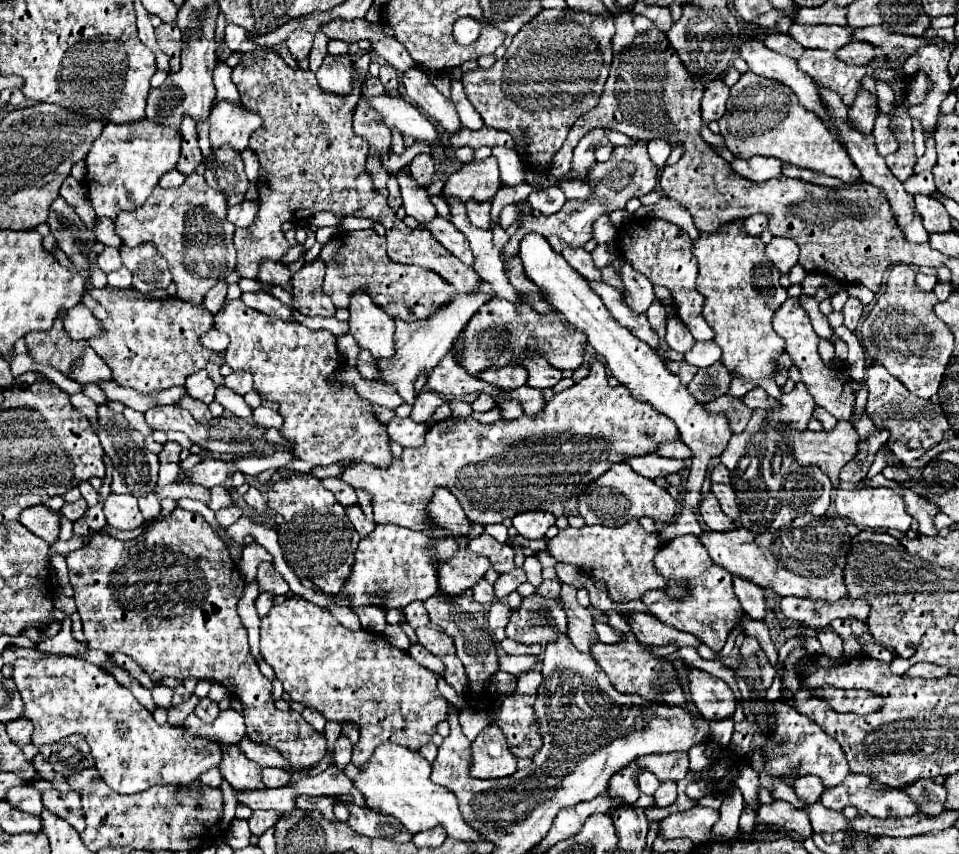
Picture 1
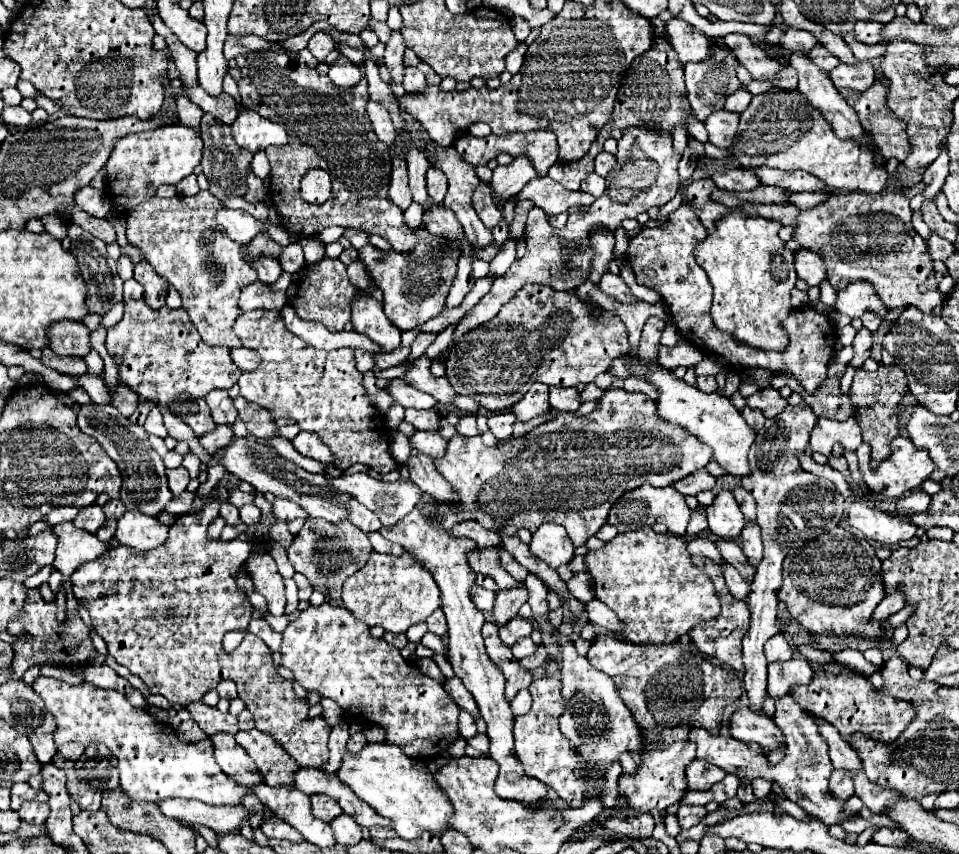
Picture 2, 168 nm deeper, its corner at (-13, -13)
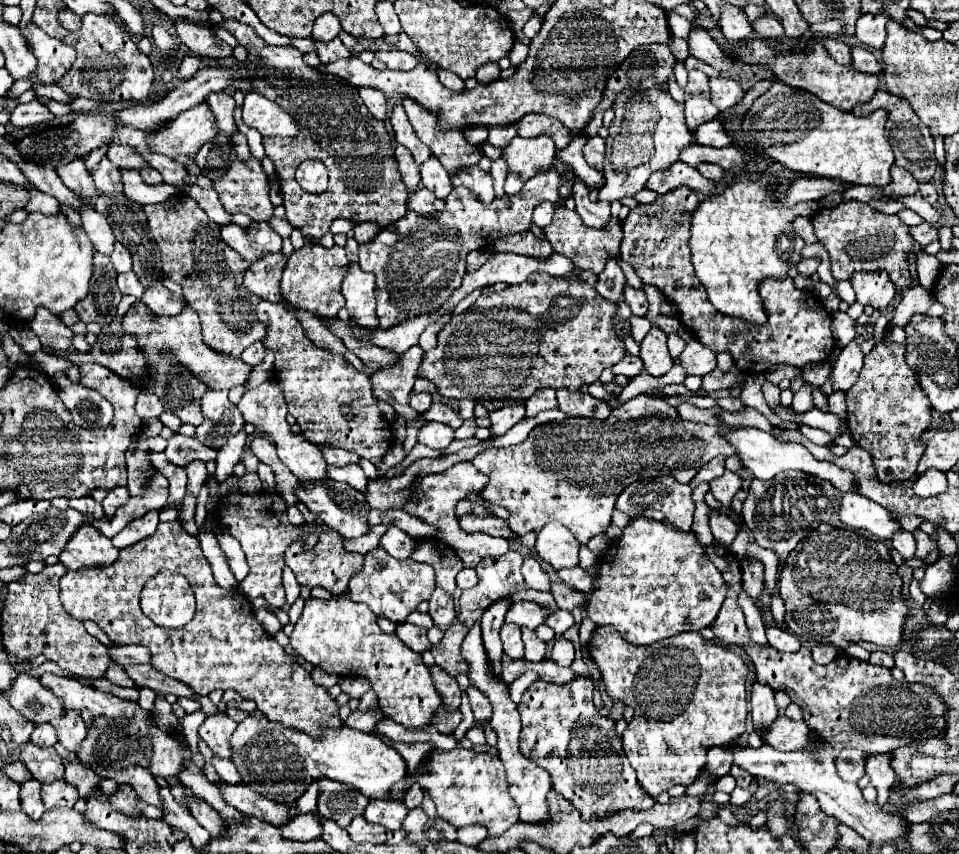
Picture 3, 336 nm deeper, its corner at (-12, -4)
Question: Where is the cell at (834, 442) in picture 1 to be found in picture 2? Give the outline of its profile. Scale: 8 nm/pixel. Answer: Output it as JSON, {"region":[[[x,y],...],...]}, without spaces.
{"region":[[[898,436],[894,442],[892,442],[892,456],[882,462],[878,468],[872,468],[870,466],[870,446],[868,444],[862,444],[858,450],[858,462],[860,462],[860,474],[864,476],[864,482],[870,486],[870,490],[874,494],[884,494],[888,498],[902,498],[904,494],[908,494],[910,490],[916,490],[920,488],[920,484],[924,480],[928,480],[932,476],[932,472],[936,470],[936,464],[932,462],[932,458],[928,456],[928,452],[924,452],[922,448],[916,448],[912,444],[912,440],[904,438],[904,436]]]}

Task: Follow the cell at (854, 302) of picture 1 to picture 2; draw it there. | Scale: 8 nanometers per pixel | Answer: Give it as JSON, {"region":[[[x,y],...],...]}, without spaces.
{"region":[[[862,328],[854,342],[852,342],[852,348],[854,348],[854,358],[850,360],[850,366],[854,368],[862,368],[862,364],[866,362],[866,358],[870,358],[870,346],[872,346],[872,332],[868,332],[866,328]]]}

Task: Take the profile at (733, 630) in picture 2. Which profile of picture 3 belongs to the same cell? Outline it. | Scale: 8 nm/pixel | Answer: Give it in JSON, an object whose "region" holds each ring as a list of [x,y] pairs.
{"region":[[[709,545],[705,555],[721,571],[727,585],[727,599],[711,623],[715,639],[725,645],[741,647],[753,661],[759,683],[767,683],[771,689],[785,691],[791,701],[803,709],[803,717],[809,729],[823,735],[831,747],[851,747],[877,755],[943,733],[943,703],[939,703],[939,697],[929,687],[895,681],[889,669],[847,655],[835,657],[829,665],[819,665],[811,659],[811,651],[807,647],[787,655],[779,655],[779,651],[771,647],[759,647],[755,641],[751,641],[745,615],[737,603],[737,595],[741,591],[741,567],[737,557],[727,547],[719,545]]]}

